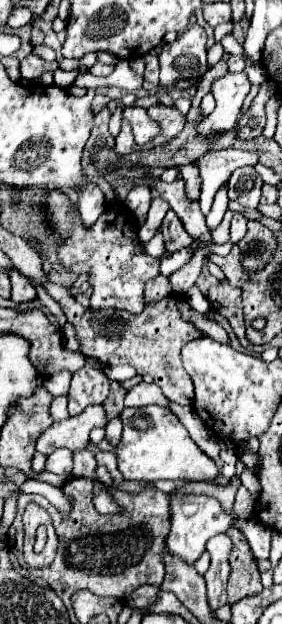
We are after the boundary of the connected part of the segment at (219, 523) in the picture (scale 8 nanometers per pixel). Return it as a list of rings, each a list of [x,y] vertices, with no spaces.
[[[190,495],[188,499],[170,499],[170,503],[172,503],[172,529],[166,539],[166,547],[170,555],[180,557],[188,565],[194,565],[194,561],[206,551],[206,543],[210,537],[224,533],[234,523],[234,517],[226,515],[216,499]]]

